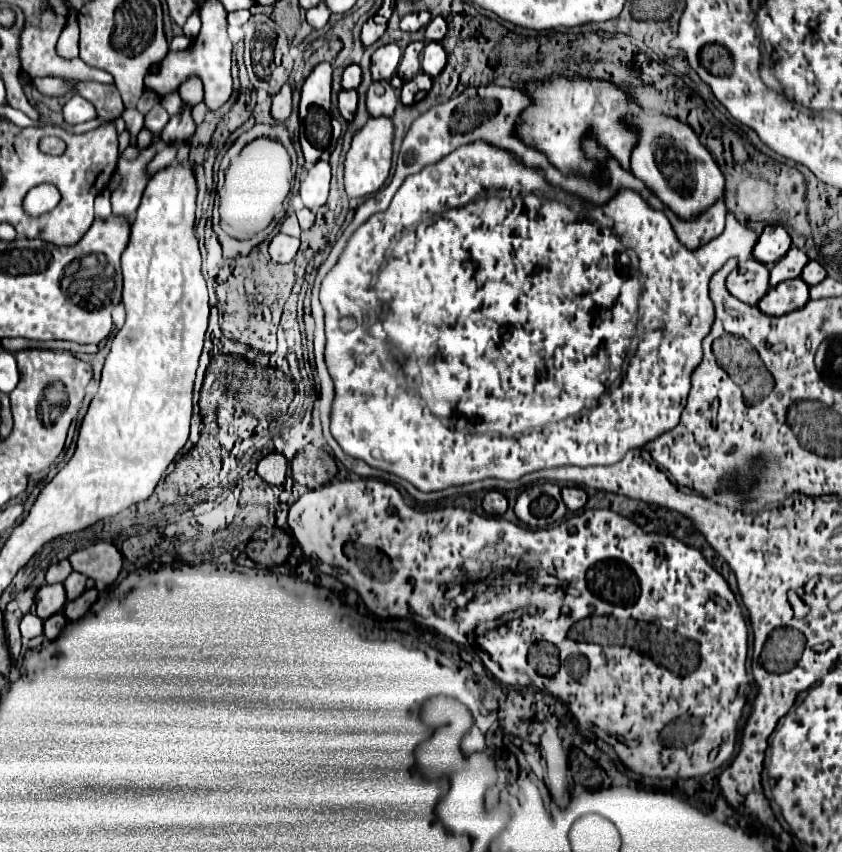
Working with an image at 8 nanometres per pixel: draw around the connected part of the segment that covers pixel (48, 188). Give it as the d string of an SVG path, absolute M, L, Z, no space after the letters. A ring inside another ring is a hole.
M40 184L36 188L32 188L25 196L23 200L23 209L28 214L44 214L44 212L50 212L58 206L58 200L60 200L60 192L58 188L54 188L52 184Z

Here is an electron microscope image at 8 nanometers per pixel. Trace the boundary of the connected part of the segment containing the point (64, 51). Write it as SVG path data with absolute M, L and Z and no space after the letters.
M70 12L70 16L68 16L66 28L62 30L62 34L58 38L56 50L58 50L58 54L64 60L78 58L78 22L76 22L76 14L74 12Z

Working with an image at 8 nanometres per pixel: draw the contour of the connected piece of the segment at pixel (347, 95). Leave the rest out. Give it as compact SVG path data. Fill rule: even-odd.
M342 90L338 94L338 108L340 108L340 114L346 118L346 120L352 120L354 118L354 112L356 112L356 106L358 106L358 94L356 90Z

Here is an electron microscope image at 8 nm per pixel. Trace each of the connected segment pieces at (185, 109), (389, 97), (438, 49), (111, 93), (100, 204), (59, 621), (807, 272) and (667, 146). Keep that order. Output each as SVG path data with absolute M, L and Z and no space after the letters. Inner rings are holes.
M190 104L182 106L180 114L174 114L170 118L170 122L166 124L164 132L162 132L162 140L170 142L170 140L188 140L196 130L196 124L192 120L192 108Z
M380 80L380 82L370 84L368 98L366 98L366 106L368 106L370 116L392 116L396 104L398 104L398 96L388 80Z
M428 42L424 46L424 52L422 52L422 70L428 76L436 78L444 70L444 66L446 66L446 52L444 52L442 44L440 42L438 44Z
M78 80L76 84L78 84L76 94L90 100L90 104L94 104L96 116L100 120L114 120L120 114L118 108L124 108L122 98L118 96L118 90L112 84L86 82L86 80Z
M104 188L98 194L98 198L94 202L94 210L96 210L96 216L104 216L104 218L108 218L112 214L112 210L110 210L110 190L108 188Z
M62 612L50 616L50 618L44 622L44 636L50 638L50 640L54 640L54 638L60 634L60 630L64 628L66 622L68 622L68 620L66 620L66 616L64 616Z
M810 260L810 262L804 266L804 272L800 274L800 278L802 278L808 286L814 286L814 284L820 284L820 282L826 278L826 270L824 270L818 262Z
M646 112L636 114L632 118L632 124L640 128L640 142L630 158L632 172L678 218L686 216L686 220L690 220L694 212L706 212L706 208L710 208L714 200L724 198L724 176L690 126L680 124L674 118L654 116Z

